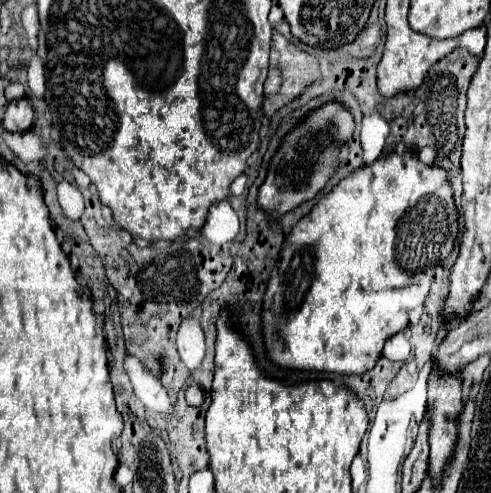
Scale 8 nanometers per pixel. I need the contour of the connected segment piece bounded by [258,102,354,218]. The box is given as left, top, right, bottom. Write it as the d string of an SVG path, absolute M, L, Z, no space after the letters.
M330 102L320 110L312 112L304 122L300 122L282 142L280 150L270 162L266 182L260 188L258 204L270 214L270 218L278 218L302 202L314 198L332 176L332 168L336 168L336 156L340 154L340 144L348 140L354 132L354 120L348 110L340 104Z

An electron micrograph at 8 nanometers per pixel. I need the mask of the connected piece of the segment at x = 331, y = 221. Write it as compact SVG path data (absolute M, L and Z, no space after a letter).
M404 152L404 154L388 154L378 158L374 164L358 168L350 176L338 182L326 196L318 200L318 204L312 208L308 216L304 216L292 232L286 236L280 252L280 262L276 266L274 276L268 280L264 298L262 298L262 334L264 334L264 346L266 356L272 364L280 366L282 370L296 370L296 372L332 372L332 374L364 374L374 368L376 360L382 354L384 342L394 336L396 332L404 330L408 326L410 312L420 306L430 290L430 284L434 280L436 266L440 266L450 254L458 238L458 210L454 206L452 198L452 186L448 182L448 176L442 168L426 166L418 160L416 154Z

